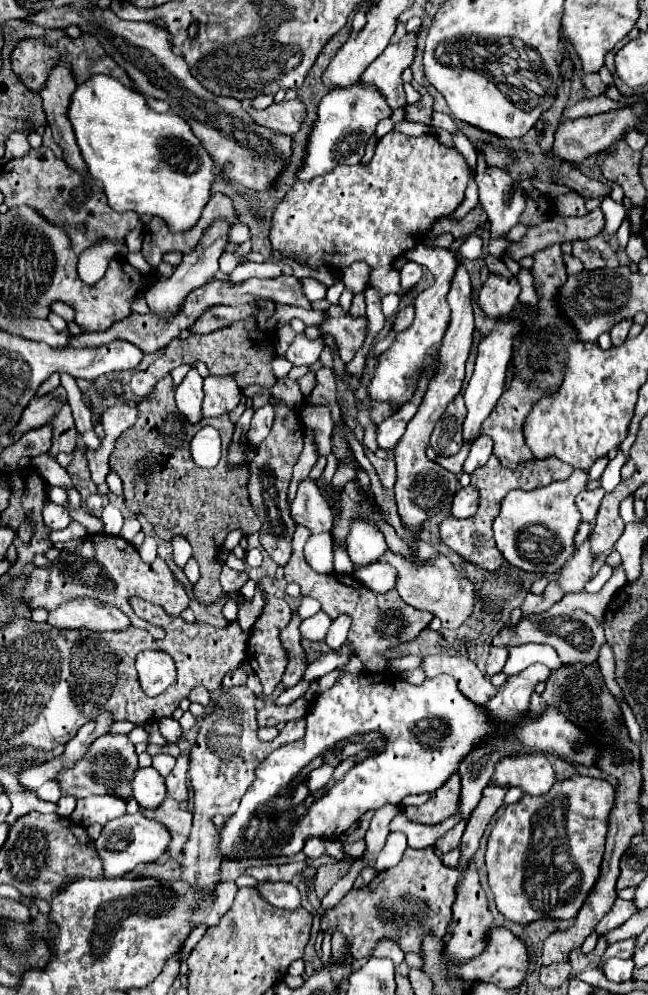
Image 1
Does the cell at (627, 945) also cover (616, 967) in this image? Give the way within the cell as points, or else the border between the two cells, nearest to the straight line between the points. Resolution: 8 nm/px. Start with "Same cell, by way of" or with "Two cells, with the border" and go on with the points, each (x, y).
Two cells, with the border (602, 963), (607, 961), (607, 959), (615, 957), (620, 957), (623, 959), (633, 958)

